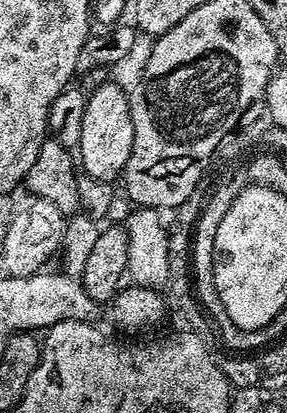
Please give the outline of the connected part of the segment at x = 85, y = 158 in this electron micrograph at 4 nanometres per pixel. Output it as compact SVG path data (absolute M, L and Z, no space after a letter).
M108 82L89 93L85 106L85 122L81 122L81 142L77 149L77 160L82 171L99 181L115 182L123 175L123 167L129 162L129 154L133 150L133 118L131 117L131 101L128 93L121 86Z

